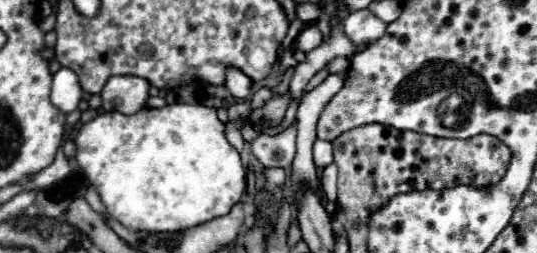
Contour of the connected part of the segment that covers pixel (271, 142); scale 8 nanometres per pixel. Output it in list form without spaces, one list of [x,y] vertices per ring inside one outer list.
[[[295,121],[277,136],[259,134],[251,142],[251,152],[265,168],[289,168],[296,154],[296,136]]]

